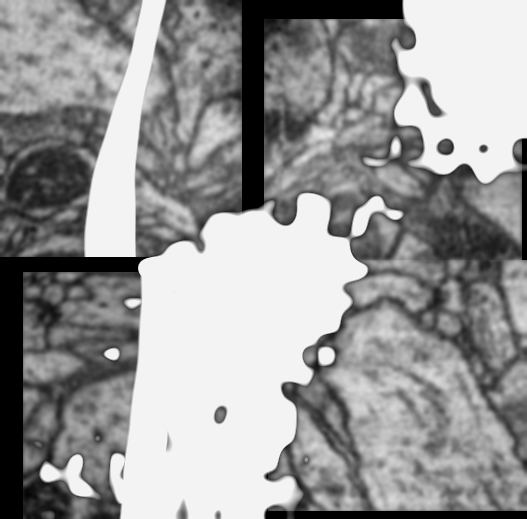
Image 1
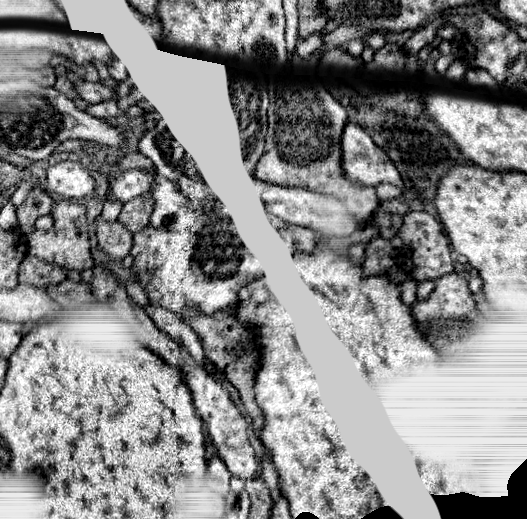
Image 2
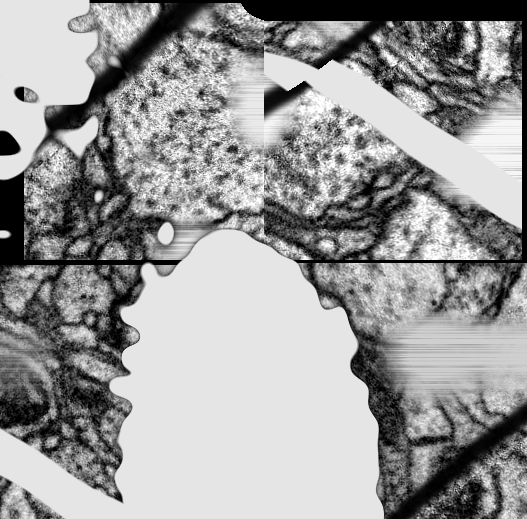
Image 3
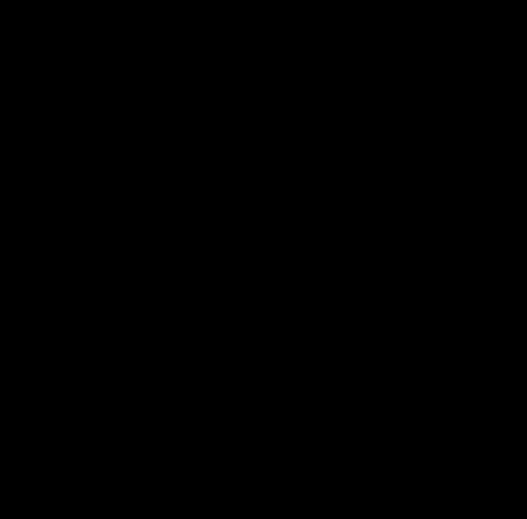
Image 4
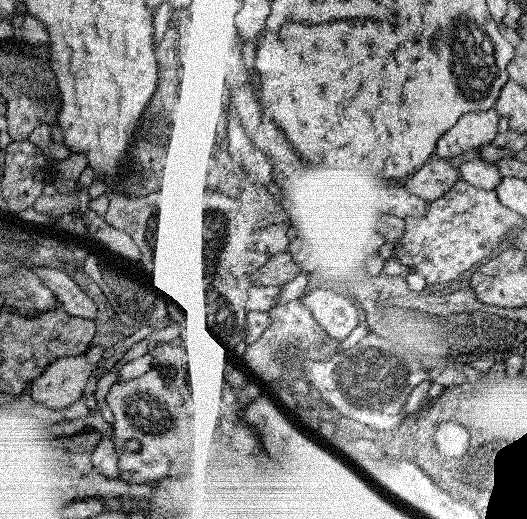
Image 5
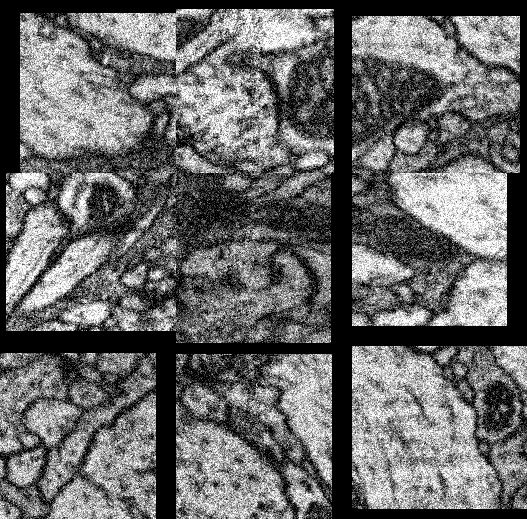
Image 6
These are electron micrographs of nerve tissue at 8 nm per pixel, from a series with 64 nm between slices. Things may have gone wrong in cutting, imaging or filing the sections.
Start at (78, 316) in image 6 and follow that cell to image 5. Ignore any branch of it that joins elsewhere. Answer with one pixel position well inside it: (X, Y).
(338, 316)

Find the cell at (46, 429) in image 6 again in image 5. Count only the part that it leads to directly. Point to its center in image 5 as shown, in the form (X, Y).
(396, 200)

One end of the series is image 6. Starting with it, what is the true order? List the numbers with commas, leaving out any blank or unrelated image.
6, 3, 1, 2, 5

